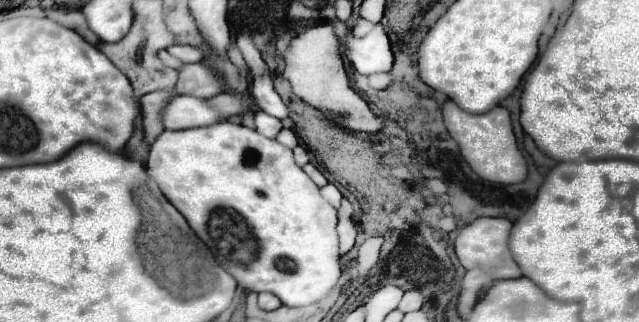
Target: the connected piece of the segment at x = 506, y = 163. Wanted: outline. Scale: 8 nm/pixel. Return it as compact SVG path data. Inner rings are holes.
M447 99L443 103L443 119L449 135L459 143L463 159L469 163L469 167L489 183L521 183L527 177L527 161L523 153L517 147L517 139L511 125L511 113L505 107L495 107L489 113L467 113L457 103Z

